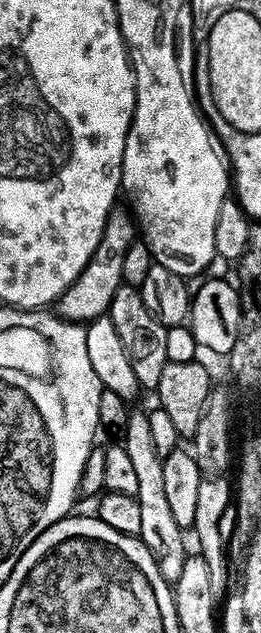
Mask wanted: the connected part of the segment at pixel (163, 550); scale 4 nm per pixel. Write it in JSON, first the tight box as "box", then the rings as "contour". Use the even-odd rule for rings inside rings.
{"box":[121,411,189,582],"contour":[[[132,411],[127,417],[127,431],[121,437],[123,449],[129,454],[129,462],[133,466],[133,474],[137,477],[137,494],[134,496],[137,506],[141,506],[141,530],[138,539],[153,554],[157,562],[157,570],[161,570],[161,578],[173,582],[181,578],[181,570],[189,555],[187,544],[183,541],[184,529],[177,526],[173,513],[169,510],[168,499],[164,493],[164,477],[162,462],[164,457],[157,454],[150,436],[147,412]]]}

